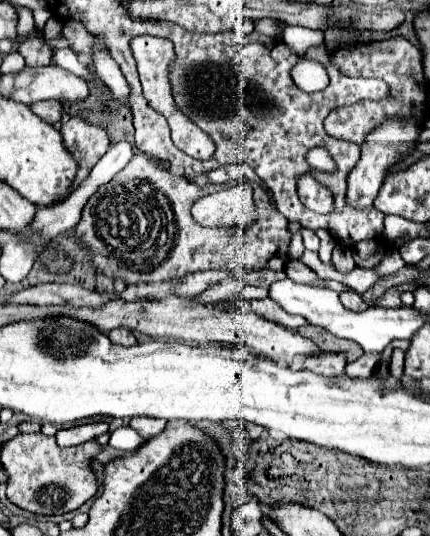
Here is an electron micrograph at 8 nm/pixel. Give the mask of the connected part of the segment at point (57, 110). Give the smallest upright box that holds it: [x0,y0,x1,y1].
[30,100,62,122]

